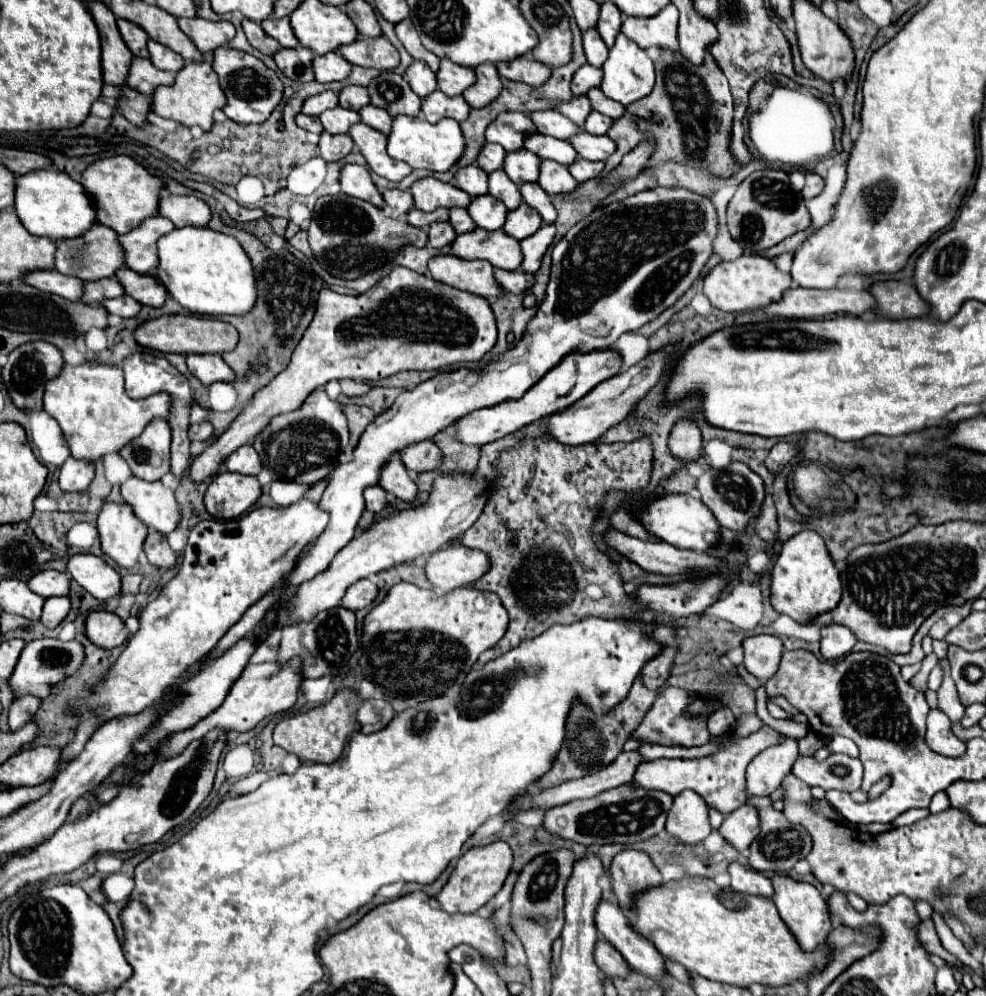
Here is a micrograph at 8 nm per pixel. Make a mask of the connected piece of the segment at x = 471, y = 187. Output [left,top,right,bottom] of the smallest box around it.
[454,164,488,196]

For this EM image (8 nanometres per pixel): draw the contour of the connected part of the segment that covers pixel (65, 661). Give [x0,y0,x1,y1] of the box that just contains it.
[8,638,84,698]

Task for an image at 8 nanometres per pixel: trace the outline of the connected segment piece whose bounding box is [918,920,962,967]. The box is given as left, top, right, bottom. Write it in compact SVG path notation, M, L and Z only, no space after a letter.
M924 920L924 922L920 924L918 934L920 934L920 942L924 944L924 948L926 948L928 952L938 954L942 960L946 960L946 963L950 965L962 966L962 963L956 960L954 955L942 948L942 944L940 944L940 940L938 940L938 934L936 934L936 930L934 930L934 922L932 922L932 920Z

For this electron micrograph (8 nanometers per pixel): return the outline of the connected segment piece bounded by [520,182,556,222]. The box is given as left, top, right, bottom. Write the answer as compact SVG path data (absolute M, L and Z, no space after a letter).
M524 182L520 186L522 198L528 206L532 206L534 210L538 210L538 214L546 220L546 222L554 222L556 220L556 210L552 206L550 196L546 196L546 192L542 192L542 186L536 182Z

